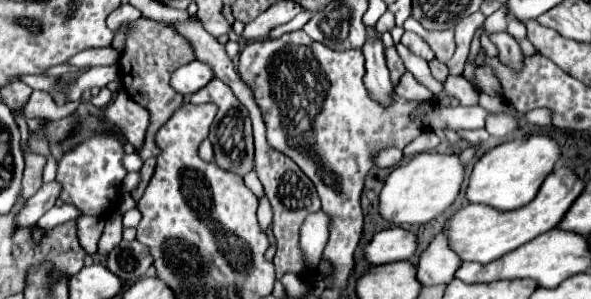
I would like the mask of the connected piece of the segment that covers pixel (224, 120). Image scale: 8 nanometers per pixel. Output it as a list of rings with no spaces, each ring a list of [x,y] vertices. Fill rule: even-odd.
[[[214,77],[206,87],[202,87],[202,91],[196,91],[194,95],[190,95],[190,101],[192,103],[206,103],[206,101],[212,101],[218,105],[218,113],[216,113],[216,119],[210,127],[210,135],[208,139],[212,141],[212,147],[214,147],[214,161],[228,169],[228,171],[234,171],[238,175],[246,175],[248,171],[254,169],[254,145],[252,145],[252,125],[250,125],[250,115],[248,115],[248,109],[238,103],[234,91],[224,83],[220,81],[218,77]]]

